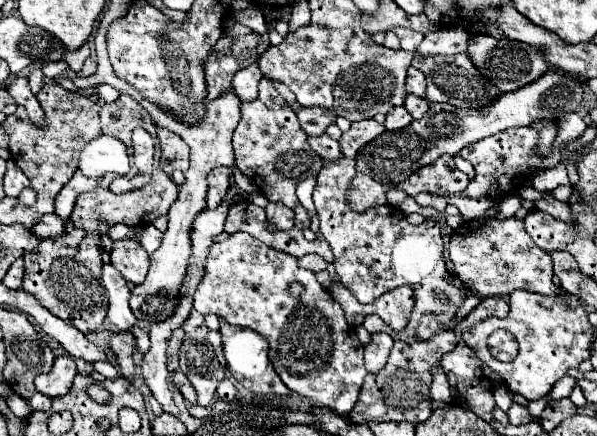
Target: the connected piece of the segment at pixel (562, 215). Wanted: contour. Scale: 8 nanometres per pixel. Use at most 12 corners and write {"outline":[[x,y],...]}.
{"outline":[[550,196],[534,202],[538,210],[554,218],[574,224],[568,204]]}

